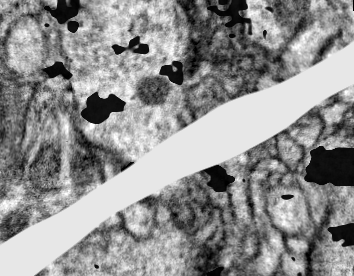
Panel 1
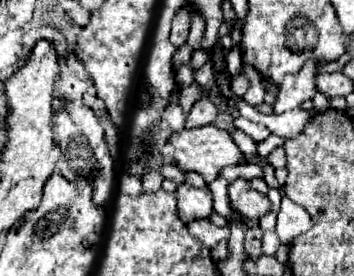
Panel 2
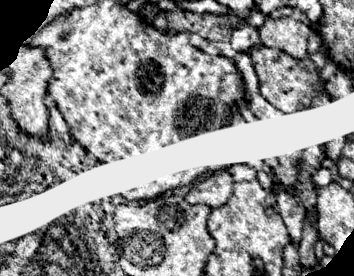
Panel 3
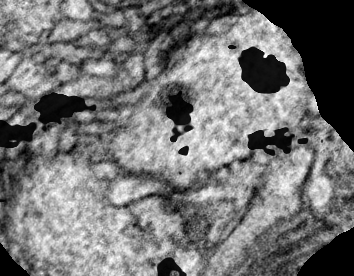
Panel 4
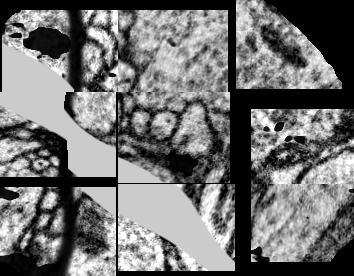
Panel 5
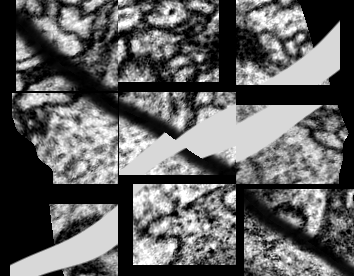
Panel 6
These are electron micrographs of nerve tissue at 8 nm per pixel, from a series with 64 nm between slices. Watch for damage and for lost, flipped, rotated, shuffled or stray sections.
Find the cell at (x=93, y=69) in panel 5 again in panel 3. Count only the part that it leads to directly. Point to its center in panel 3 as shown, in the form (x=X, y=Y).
(x=292, y=37)

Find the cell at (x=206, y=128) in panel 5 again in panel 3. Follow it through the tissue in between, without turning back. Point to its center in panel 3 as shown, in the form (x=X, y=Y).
(x=215, y=190)

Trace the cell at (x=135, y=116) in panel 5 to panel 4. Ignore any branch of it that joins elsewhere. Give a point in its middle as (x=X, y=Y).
(x=95, y=152)

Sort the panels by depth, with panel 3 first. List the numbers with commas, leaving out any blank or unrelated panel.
3, 6, 1, 4, 2, 5

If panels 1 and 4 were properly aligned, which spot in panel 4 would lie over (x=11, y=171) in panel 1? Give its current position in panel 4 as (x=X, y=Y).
(x=214, y=258)

